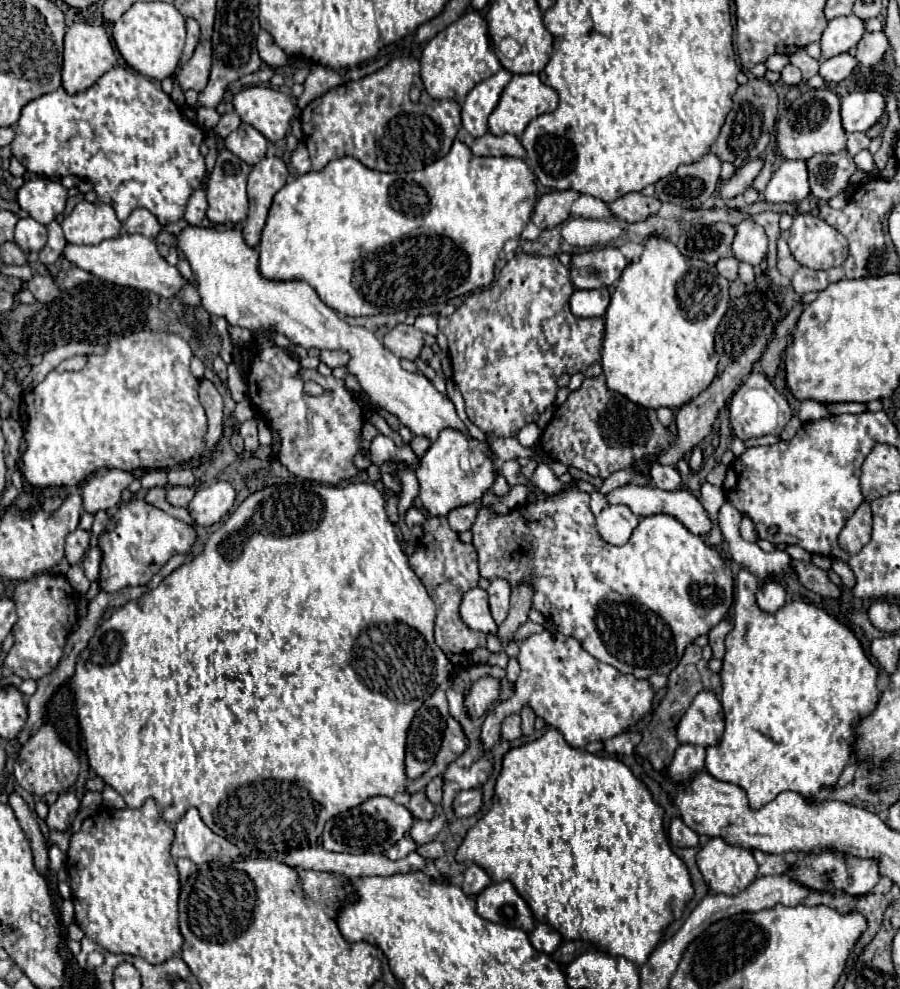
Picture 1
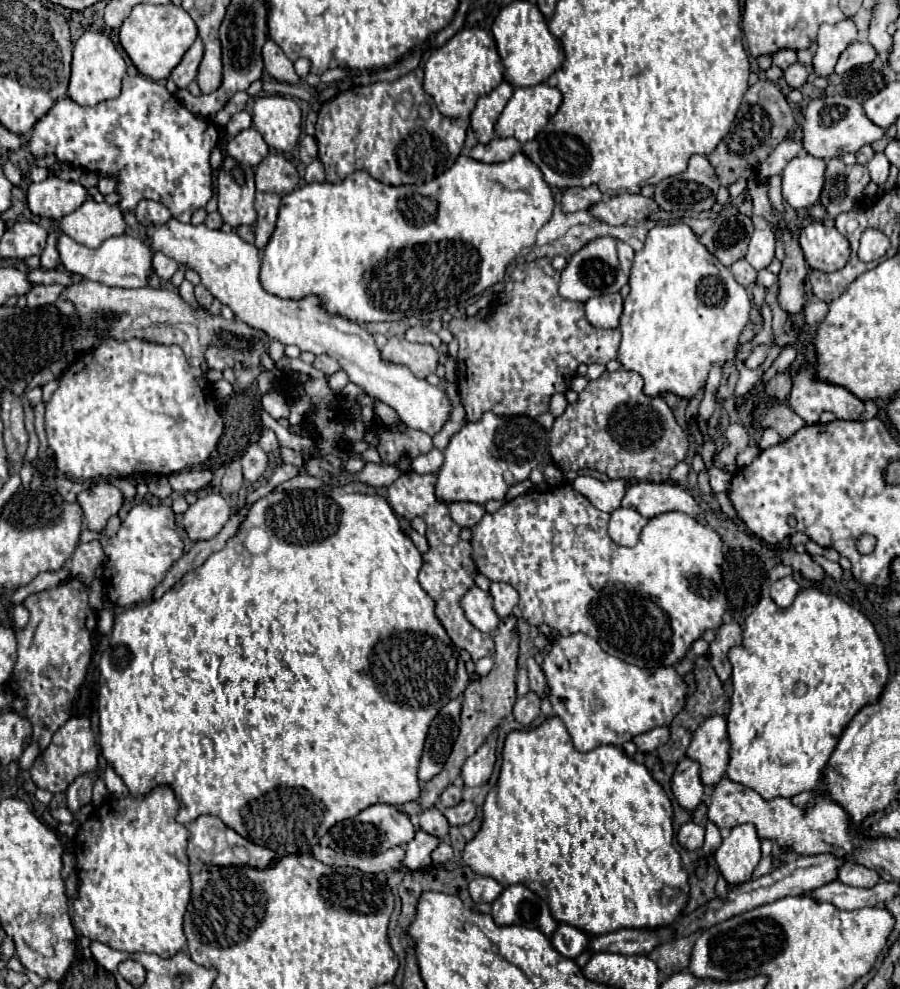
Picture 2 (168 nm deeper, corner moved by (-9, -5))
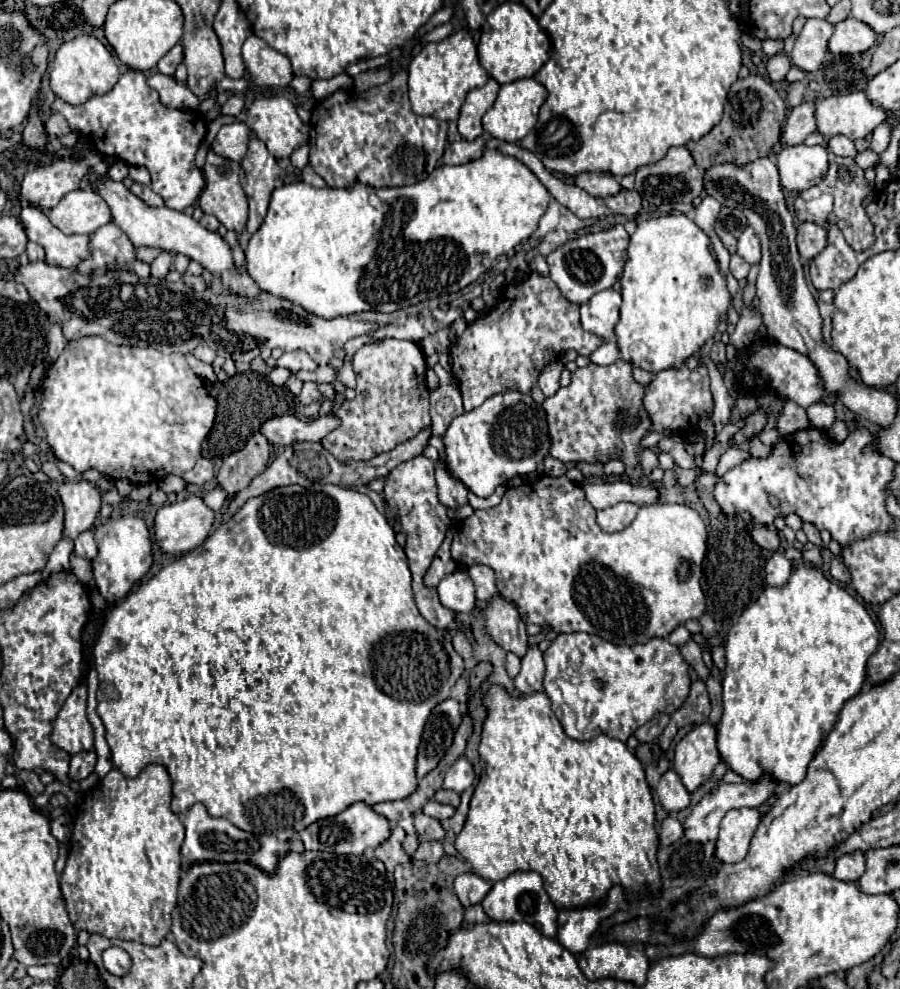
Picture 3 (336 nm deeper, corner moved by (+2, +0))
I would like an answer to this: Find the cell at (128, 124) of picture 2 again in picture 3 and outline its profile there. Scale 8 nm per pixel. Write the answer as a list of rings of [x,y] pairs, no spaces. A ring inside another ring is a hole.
[[[127,70],[107,96],[93,96],[81,106],[71,106],[57,98],[51,108],[61,112],[77,134],[93,138],[101,154],[115,156],[129,166],[145,166],[153,180],[151,188],[165,200],[165,206],[185,210],[193,206],[203,190],[205,180],[195,166],[195,154],[207,134],[205,118],[159,104],[159,96],[147,86],[143,72]]]

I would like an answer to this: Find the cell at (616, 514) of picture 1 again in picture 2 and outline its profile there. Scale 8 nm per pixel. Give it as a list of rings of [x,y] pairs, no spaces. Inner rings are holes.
[[[620,507],[610,515],[608,521],[608,535],[614,543],[622,547],[634,547],[640,539],[640,531],[648,523],[646,517],[642,517],[636,509]]]

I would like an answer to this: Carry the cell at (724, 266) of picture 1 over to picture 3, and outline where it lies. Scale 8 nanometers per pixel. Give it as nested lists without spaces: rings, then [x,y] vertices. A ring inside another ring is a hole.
[[[733,254],[733,256],[731,256],[731,274],[733,274],[737,280],[745,280],[749,268],[751,268],[751,264],[747,264],[739,254]]]

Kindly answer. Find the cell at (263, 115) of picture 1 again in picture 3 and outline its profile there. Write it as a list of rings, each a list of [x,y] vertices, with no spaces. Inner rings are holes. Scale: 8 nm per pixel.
[[[261,98],[247,110],[247,126],[263,140],[269,152],[281,160],[289,158],[295,148],[303,146],[309,138],[309,126],[297,116],[295,106],[283,98]]]

